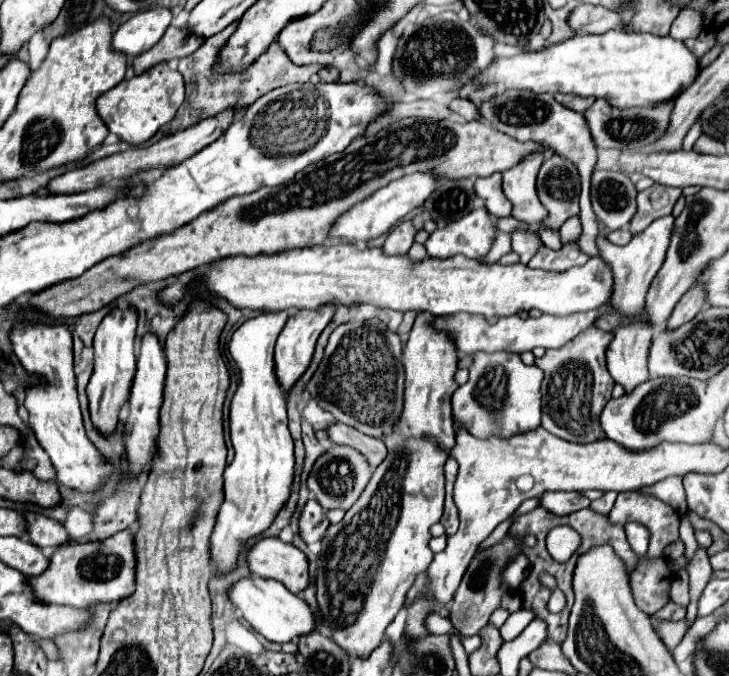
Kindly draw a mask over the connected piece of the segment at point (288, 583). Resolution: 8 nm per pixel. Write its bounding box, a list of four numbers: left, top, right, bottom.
[246,538,308,594]

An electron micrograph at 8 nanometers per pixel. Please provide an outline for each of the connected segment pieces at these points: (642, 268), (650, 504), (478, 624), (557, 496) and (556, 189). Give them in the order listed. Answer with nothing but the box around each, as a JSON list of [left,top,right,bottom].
[[596,216,674,320],[608,492,680,558],[450,536,520,636],[540,492,590,516],[536,154,580,230]]

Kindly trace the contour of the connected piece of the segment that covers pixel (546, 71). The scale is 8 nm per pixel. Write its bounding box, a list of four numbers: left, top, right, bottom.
[474,30,700,108]

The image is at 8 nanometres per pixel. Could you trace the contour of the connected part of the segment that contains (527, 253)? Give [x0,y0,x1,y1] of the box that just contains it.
[510,230,542,264]

